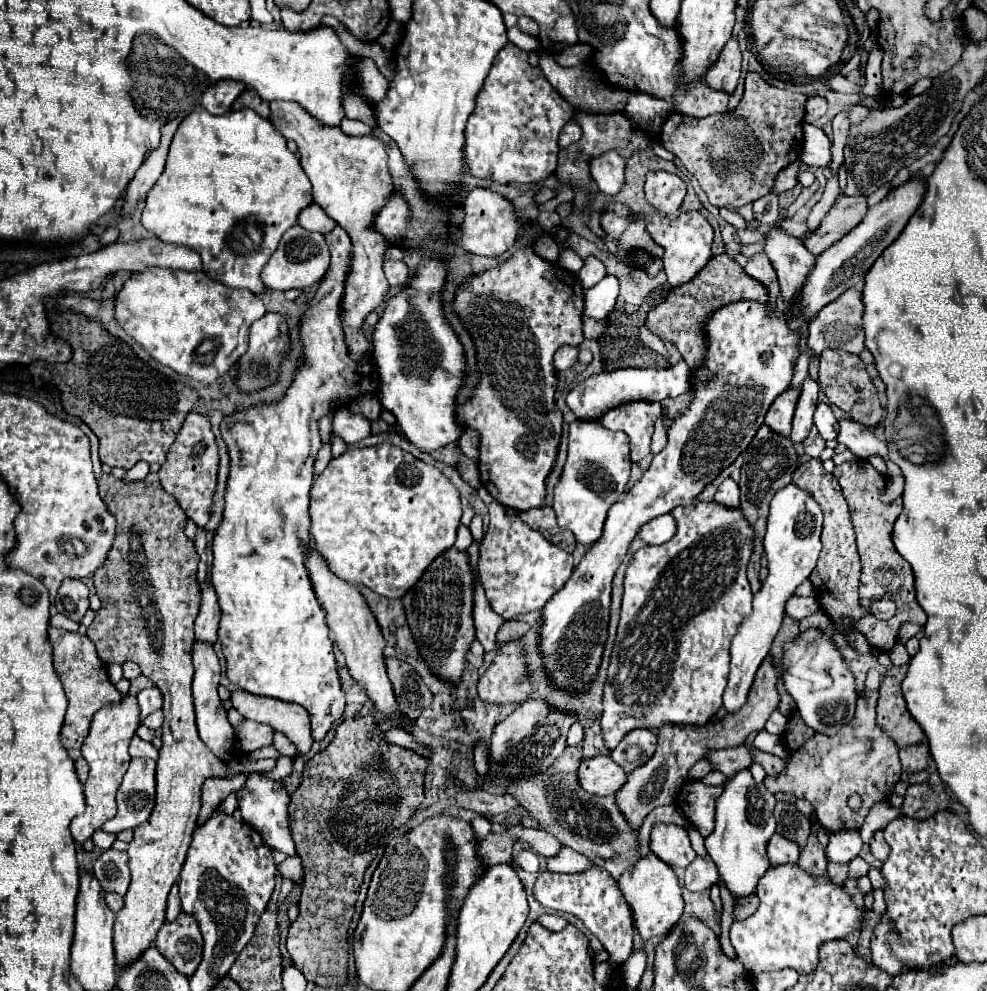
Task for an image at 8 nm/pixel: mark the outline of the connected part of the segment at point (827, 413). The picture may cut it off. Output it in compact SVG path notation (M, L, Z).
M818 404L816 414L814 414L814 426L818 428L818 434L824 440L836 440L838 430L840 430L838 420L836 420L836 416L828 404Z

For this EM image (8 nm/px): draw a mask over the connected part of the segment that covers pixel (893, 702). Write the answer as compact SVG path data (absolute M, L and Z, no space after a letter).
M908 664L892 666L890 670L886 670L884 680L880 684L880 698L878 698L878 706L876 706L878 724L890 734L890 738L900 748L920 744L924 738L920 724L906 710L904 696L900 690L906 670L908 670Z

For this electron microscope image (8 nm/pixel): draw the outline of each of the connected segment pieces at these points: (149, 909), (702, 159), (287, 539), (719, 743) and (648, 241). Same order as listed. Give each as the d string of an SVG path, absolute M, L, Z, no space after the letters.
M100 474L98 476L98 488L100 496L106 502L108 510L114 514L118 522L114 546L108 554L108 560L100 570L94 572L94 586L96 594L102 600L100 610L96 612L94 622L88 626L86 636L96 644L98 658L104 664L122 664L126 660L134 660L142 674L150 678L164 696L164 726L162 726L162 748L160 758L156 762L156 806L150 814L150 818L134 830L134 840L130 842L128 856L130 856L130 872L132 882L128 886L124 908L116 912L116 924L114 924L114 954L116 954L116 966L124 968L134 962L146 948L152 946L160 926L166 920L166 898L170 888L180 876L182 864L186 860L186 852L192 842L192 832L196 828L198 812L200 812L200 788L206 778L212 776L234 776L234 774L248 774L252 770L258 772L270 772L276 762L274 760L236 760L228 768L220 758L216 758L206 744L200 740L196 730L196 716L194 716L194 704L192 704L192 672L194 666L190 662L190 646L194 644L194 618L198 616L198 602L200 602L200 588L196 584L196 566L198 566L198 554L194 548L194 542L184 534L186 526L186 514L182 512L180 504L172 494L168 494L160 486L158 474L148 474L146 480L128 484L112 474Z
M748 72L744 96L734 112L720 116L724 122L716 122L716 116L698 120L672 114L662 126L660 144L698 180L710 204L736 210L766 196L776 174L798 160L802 150L804 104L804 94L774 88L756 72Z
M336 226L330 234L324 234L326 242L330 246L330 254L332 254L332 262L330 262L330 270L326 272L324 280L320 282L320 290L316 292L316 296L310 300L306 314L302 316L300 322L300 338L302 338L302 346L304 346L304 364L302 368L298 368L294 384L290 386L290 390L286 392L286 396L274 404L274 406L260 406L260 408L252 408L252 410L244 410L244 412L236 412L228 418L224 418L222 422L222 436L224 442L228 444L228 454L232 458L230 462L230 478L228 478L228 488L226 488L226 508L224 508L224 518L220 522L220 528L216 530L214 542L212 542L212 552L214 552L214 562L212 562L212 584L216 588L218 594L218 602L222 608L222 618L220 618L220 642L222 642L222 652L226 656L226 676L232 684L240 686L246 692L252 694L260 694L260 696L272 696L284 702L294 702L306 708L306 712L310 714L310 728L312 728L312 740L314 742L322 742L326 732L330 730L330 726L342 718L346 700L344 700L344 692L340 686L340 678L338 678L338 670L336 670L336 660L334 660L334 652L332 652L332 640L328 638L328 626L326 626L326 614L320 610L320 604L316 600L316 594L312 590L312 584L308 580L306 568L304 568L304 550L302 550L302 540L300 534L306 534L306 546L310 546L310 522L308 522L308 492L312 486L312 468L314 468L314 460L316 460L316 452L320 450L322 442L320 442L320 434L318 434L318 420L322 414L330 412L330 410L338 410L342 406L346 406L348 400L360 396L360 390L354 386L354 378L356 378L356 362L350 360L346 344L344 344L344 334L342 334L342 324L340 324L340 302L342 302L342 290L344 290L344 282L346 282L346 268L350 266L350 236Z
M770 656L762 662L762 666L756 672L752 690L748 692L748 702L740 710L728 714L724 720L714 720L710 726L664 726L658 732L658 750L646 766L640 766L638 770L628 774L628 782L622 786L622 790L616 792L616 804L626 822L632 830L638 830L644 822L644 818L656 808L664 804L672 804L680 788L688 780L688 770L702 760L708 750L720 750L720 748L732 748L744 744L750 732L762 730L770 714L778 706L778 692L776 692L776 680L778 672L770 662Z
M632 222L630 230L626 230L626 234L622 234L622 246L626 248L640 248L646 254L660 258L662 256L662 248L658 248L652 238L646 234L646 228L642 226L642 222Z

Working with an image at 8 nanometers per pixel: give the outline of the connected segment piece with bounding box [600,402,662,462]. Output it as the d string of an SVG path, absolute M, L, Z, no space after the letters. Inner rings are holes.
M628 402L606 412L600 424L608 430L622 430L630 440L630 460L640 462L650 454L650 436L660 416L660 402Z

